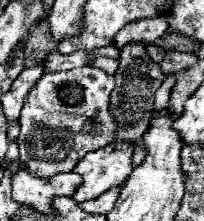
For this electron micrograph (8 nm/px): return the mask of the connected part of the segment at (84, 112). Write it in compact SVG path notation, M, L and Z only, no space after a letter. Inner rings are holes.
M73 68L67 72L43 74L27 100L19 118L19 156L33 176L55 176L71 172L81 156L103 148L115 138L115 122L107 112L115 78L99 68Z

